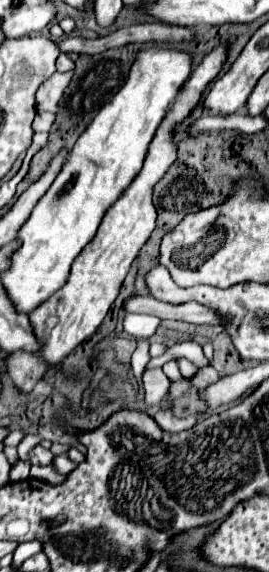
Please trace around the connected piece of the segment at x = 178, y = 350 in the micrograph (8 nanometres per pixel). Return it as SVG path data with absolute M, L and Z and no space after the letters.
M187 341L170 347L167 352L161 356L151 358L149 364L145 366L145 370L161 367L166 362L181 357L187 358L199 368L204 368L210 365L209 360L203 353L202 347L196 342Z

